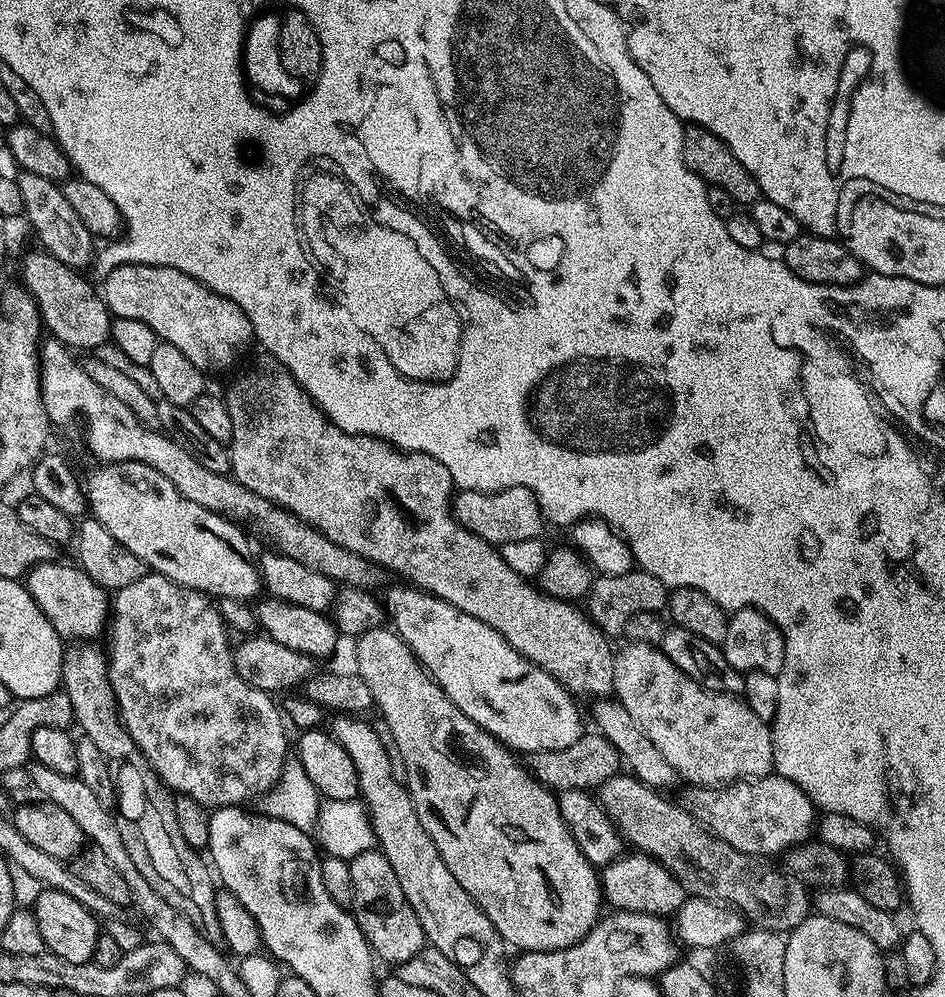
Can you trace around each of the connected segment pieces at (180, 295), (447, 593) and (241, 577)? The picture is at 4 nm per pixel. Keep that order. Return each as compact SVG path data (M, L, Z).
M120 262L102 280L102 295L113 317L138 318L163 343L178 346L194 366L205 374L224 372L251 344L254 333L250 318L230 298L220 296L182 270L153 264Z
M264 358L256 376L244 376L237 384L230 385L228 393L223 393L222 399L230 410L230 423L234 425L230 451L232 454L231 475L236 483L246 486L246 490L274 502L279 508L285 508L287 512L294 513L297 518L319 530L326 538L330 538L330 542L374 562L379 568L383 568L385 573L397 572L404 579L401 581L407 582L411 587L442 598L446 602L450 602L450 606L458 606L458 610L486 622L486 626L498 630L498 634L502 634L502 638L506 638L506 642L510 642L510 646L514 646L514 650L518 650L518 654L522 654L527 660L550 673L563 688L572 693L573 697L608 698L613 695L614 662L616 661L616 652L614 647L612 648L613 641L609 639L600 625L592 622L591 616L583 607L567 600L547 596L535 583L514 574L514 570L510 570L510 566L506 566L506 562L502 562L499 551L493 545L487 544L485 540L478 538L478 534L466 530L466 526L462 526L456 521L452 514L454 485L450 478L450 470L446 470L446 466L442 466L442 462L438 462L438 458L430 458L430 454L421 452L401 452L399 448L386 443L385 440L379 440L376 436L355 436L349 432L343 432L338 426L334 426L334 422L330 422L326 413L306 395L304 387L278 361L271 358Z
M123 460L117 464L105 463L96 467L100 468L94 469L88 480L86 476L91 519L102 522L102 526L106 526L106 530L110 530L110 534L114 534L114 538L118 538L118 542L130 550L130 554L138 554L138 558L142 558L155 575L170 578L176 584L193 588L212 598L225 596L252 602L261 595L260 569L254 559L254 552L252 556L253 541L241 525L233 524L224 516L185 500L165 476L142 462Z

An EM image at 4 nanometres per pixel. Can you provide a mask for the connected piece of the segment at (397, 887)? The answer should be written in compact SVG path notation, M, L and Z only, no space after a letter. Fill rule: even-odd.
M371 850L352 858L348 869L354 886L350 911L356 917L358 932L368 939L369 946L388 964L399 966L414 958L414 954L426 946L424 931L410 902L406 902L406 894L402 894L402 882L398 882L394 866L390 866L383 852Z

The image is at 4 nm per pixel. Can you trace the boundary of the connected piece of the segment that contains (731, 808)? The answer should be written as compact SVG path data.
M769 774L751 782L733 782L723 786L688 786L679 803L698 823L722 842L751 856L776 858L813 835L818 809L794 782Z

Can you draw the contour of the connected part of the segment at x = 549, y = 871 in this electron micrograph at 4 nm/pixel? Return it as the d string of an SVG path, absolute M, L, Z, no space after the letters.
M381 626L364 632L355 641L355 644L355 671L366 682L366 686L370 686L375 711L377 713L380 711L380 716L384 719L385 726L388 727L389 733L387 732L387 735L390 740L390 735L392 735L393 741L391 740L391 743L394 745L395 755L398 757L399 763L400 760L404 763L402 780L414 802L414 810L418 810L418 822L422 822L422 830L426 830L426 834L430 834L430 838L434 842L442 862L446 862L450 874L454 874L454 878L458 878L458 886L462 886L462 890L466 890L466 894L470 894L475 904L484 911L486 918L490 918L490 922L498 930L505 945L512 947L513 944L516 950L521 953L562 950L574 946L586 938L588 932L602 916L602 911L600 912L600 904L602 905L600 877L597 869L584 857L582 850L578 850L578 842L574 842L574 838L568 833L568 827L560 813L557 793L536 779L521 761L519 764L515 760L517 757L514 755L513 749L505 748L485 728L478 726L478 722L466 718L466 714L462 714L462 710L458 710L458 706L454 706L454 702L450 702L448 695L439 688L435 680L428 675L428 671L420 665L420 660L410 650L410 646L406 646L403 638L397 636L391 627Z

